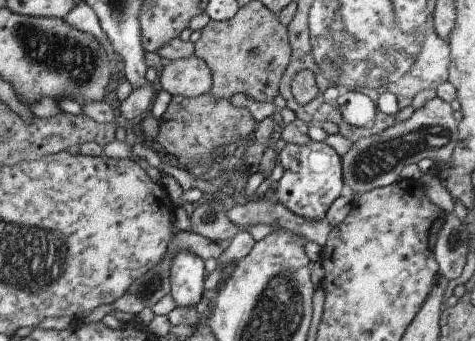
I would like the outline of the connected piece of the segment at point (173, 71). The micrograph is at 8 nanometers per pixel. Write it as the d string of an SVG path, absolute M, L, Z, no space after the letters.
M193 54L175 59L161 69L159 85L171 98L195 98L211 87L208 66Z

